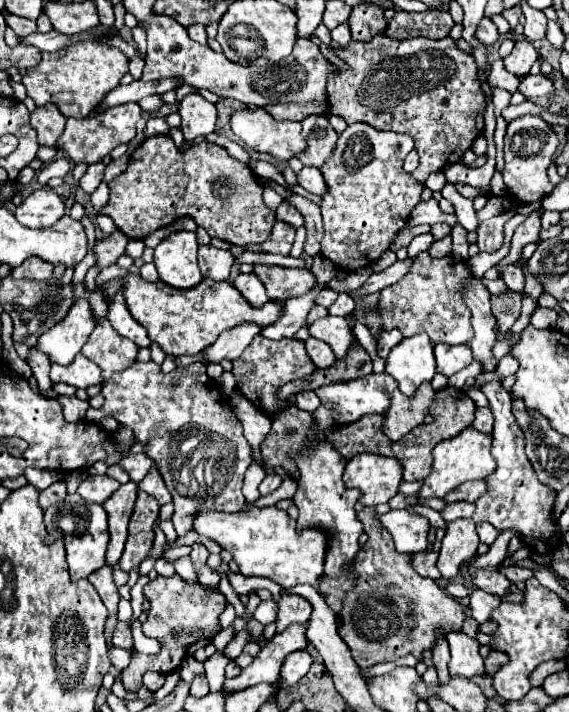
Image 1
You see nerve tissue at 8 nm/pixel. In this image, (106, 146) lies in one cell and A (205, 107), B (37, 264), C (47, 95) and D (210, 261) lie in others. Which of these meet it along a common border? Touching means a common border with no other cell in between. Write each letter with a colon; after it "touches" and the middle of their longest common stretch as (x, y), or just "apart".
A: apart
B: apart
C: touches (78, 118)
D: apart

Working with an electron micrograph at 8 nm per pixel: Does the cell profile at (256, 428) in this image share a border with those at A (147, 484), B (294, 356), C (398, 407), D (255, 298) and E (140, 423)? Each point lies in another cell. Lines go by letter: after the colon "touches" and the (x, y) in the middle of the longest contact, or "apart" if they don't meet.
A: apart
B: touches (253, 403)
C: apart
D: apart
E: touches (242, 429)

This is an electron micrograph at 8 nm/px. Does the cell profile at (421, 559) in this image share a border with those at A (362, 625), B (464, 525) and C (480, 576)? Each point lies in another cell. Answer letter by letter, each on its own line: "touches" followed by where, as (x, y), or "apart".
A: touches (419, 573)
B: touches (438, 568)
C: apart

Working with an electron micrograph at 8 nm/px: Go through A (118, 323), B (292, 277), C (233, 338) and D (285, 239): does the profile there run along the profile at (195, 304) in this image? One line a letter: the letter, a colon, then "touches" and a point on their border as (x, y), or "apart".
A: touches (131, 314)
B: touches (275, 301)
C: touches (231, 329)
D: apart

